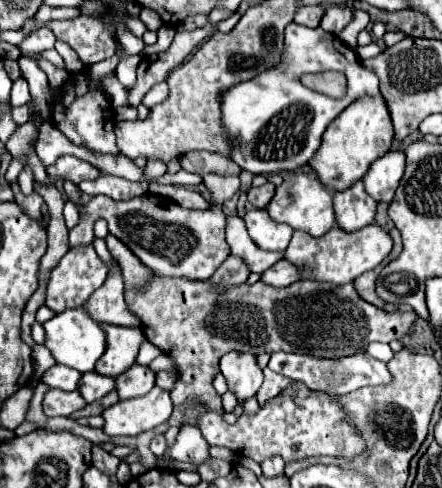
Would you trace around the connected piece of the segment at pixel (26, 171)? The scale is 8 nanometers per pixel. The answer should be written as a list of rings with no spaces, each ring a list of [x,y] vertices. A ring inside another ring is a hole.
[[[25,166],[18,176],[19,188],[23,194],[31,194],[33,192],[34,176],[31,168]]]

